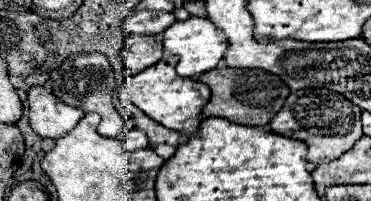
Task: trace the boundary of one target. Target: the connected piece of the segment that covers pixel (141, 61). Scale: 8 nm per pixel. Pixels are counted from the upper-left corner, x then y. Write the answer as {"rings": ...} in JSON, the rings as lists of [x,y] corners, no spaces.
{"rings":[[[140,34],[126,36],[122,58],[124,58],[124,66],[130,68],[132,72],[142,72],[144,68],[160,62],[162,56],[164,56],[164,50],[162,50],[160,38],[140,36]]]}

